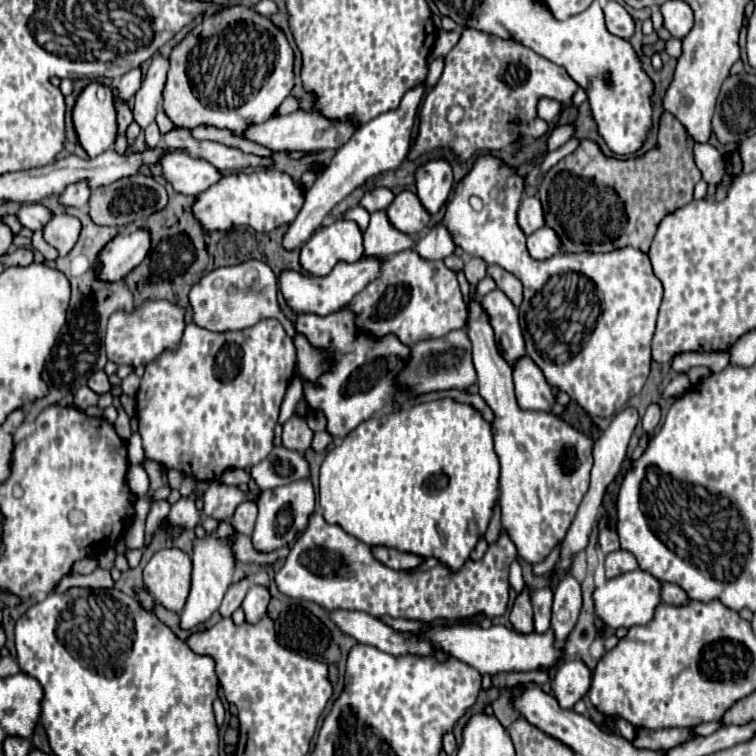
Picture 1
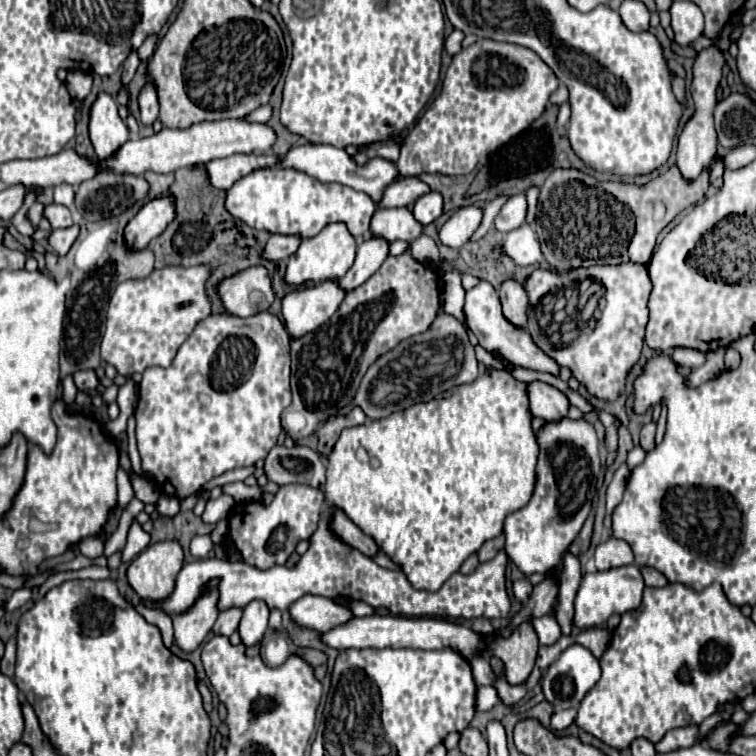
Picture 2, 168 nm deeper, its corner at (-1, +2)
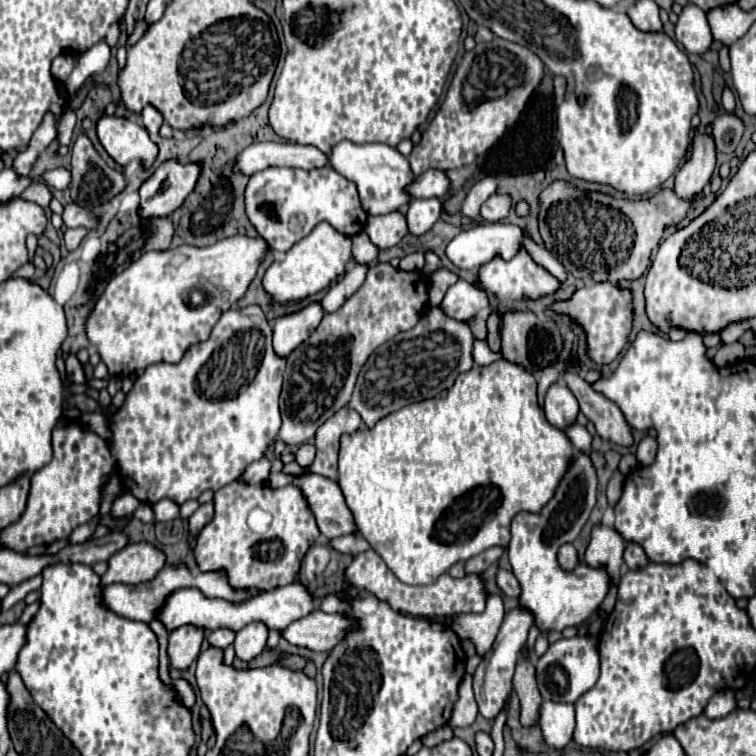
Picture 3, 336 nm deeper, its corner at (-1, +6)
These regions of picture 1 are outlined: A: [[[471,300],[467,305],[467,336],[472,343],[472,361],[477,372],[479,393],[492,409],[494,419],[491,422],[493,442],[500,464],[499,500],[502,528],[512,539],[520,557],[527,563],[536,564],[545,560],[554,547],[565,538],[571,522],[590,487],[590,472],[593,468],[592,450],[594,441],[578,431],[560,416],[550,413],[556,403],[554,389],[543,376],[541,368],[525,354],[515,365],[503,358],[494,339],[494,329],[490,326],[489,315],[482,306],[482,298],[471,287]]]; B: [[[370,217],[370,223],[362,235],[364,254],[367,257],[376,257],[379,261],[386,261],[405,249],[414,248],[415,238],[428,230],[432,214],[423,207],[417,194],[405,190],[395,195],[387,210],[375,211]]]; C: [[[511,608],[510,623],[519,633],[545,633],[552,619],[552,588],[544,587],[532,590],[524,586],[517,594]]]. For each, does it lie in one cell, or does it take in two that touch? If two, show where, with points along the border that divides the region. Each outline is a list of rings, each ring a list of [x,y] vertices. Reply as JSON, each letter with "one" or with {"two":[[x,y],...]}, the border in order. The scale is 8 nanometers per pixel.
{"A":{"two":[[512,365],[511,378],[516,402],[525,409],[545,410],[548,412]]},"B":{"two":[[386,210],[388,220],[398,230],[415,237]]},"C":{"two":[[532,590],[530,592],[530,603],[533,612],[534,629]]}}

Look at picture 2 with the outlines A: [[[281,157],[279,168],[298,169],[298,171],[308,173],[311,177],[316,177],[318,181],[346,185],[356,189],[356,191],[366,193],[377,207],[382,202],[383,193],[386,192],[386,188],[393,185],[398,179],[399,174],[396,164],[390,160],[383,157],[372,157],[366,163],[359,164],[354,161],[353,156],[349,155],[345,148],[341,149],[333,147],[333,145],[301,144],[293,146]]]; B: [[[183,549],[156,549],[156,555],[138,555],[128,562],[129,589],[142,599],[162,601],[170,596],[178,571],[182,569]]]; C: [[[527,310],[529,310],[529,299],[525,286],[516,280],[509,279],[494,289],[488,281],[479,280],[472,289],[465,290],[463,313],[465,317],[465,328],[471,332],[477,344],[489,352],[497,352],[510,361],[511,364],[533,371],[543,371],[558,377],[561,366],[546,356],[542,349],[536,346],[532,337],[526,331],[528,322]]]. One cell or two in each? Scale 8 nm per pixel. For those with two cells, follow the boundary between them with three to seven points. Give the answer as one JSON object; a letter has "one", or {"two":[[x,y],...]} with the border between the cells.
{"A":"one","B":"one","C":{"two":[[497,290],[502,314],[515,326],[524,328]]}}

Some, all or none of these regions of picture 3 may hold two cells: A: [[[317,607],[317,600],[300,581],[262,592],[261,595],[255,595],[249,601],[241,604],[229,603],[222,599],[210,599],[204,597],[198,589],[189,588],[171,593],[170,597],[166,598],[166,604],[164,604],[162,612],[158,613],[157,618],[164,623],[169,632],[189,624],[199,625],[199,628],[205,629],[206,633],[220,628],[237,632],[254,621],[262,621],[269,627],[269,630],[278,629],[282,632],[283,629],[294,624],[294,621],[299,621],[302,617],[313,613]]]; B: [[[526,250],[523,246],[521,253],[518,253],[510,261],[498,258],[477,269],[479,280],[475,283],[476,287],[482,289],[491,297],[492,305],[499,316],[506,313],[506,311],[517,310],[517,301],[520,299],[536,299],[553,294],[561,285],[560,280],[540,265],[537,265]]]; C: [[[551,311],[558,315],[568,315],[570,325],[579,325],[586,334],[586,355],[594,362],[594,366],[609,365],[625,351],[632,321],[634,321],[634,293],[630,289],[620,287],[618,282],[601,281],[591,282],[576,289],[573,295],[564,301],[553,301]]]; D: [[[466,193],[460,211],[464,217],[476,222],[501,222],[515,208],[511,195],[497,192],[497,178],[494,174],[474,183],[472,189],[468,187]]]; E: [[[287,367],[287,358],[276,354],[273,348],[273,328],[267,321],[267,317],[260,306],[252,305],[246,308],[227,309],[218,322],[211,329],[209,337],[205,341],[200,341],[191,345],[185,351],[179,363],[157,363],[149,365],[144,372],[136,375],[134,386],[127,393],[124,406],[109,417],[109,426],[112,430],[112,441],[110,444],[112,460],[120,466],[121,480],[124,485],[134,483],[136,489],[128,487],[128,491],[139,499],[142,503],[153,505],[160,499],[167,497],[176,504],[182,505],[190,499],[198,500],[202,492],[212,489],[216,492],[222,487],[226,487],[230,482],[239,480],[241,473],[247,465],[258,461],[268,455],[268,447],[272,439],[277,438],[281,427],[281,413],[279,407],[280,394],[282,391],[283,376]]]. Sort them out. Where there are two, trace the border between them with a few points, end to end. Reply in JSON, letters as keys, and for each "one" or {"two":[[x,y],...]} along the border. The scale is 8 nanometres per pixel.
{"A":"one","B":"one","C":"one","D":{"two":[[496,192],[479,208],[480,220]]},"E":"one"}

